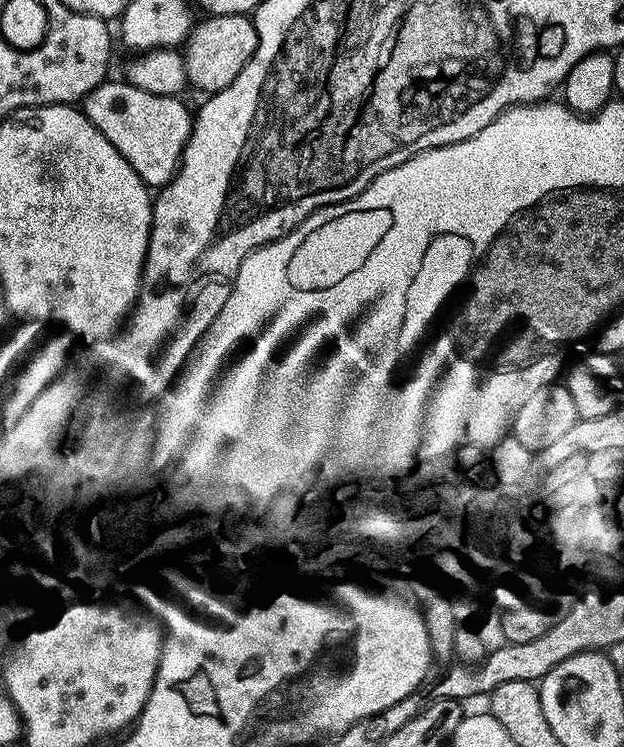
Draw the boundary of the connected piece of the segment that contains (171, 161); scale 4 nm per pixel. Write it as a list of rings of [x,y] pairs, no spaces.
[[[105,79],[82,101],[82,111],[94,127],[130,162],[145,184],[163,186],[172,179],[184,144],[192,134],[190,108],[176,96],[142,90],[123,79]]]

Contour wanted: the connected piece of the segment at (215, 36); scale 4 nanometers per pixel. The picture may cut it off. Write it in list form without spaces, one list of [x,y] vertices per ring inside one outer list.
[[[234,12],[232,14],[208,14],[205,20],[193,23],[187,40],[182,45],[184,69],[191,87],[201,88],[204,94],[211,94],[230,86],[234,78],[250,62],[256,49],[256,26],[251,15]]]

